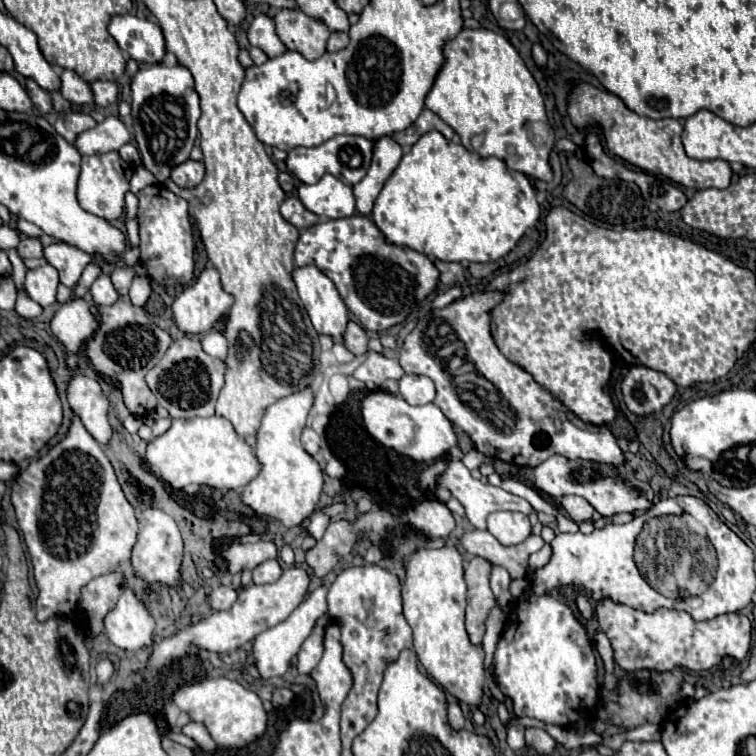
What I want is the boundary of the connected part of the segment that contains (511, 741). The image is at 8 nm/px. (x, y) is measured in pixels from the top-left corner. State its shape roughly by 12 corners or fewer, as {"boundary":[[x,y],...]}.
{"boundary":[[523,726],[507,728],[511,750],[525,748]]}

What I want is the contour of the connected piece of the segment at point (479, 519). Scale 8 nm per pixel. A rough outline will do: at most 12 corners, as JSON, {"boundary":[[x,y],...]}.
{"boundary":[[447,458],[437,486],[461,502],[469,522],[485,530],[499,510],[529,514],[527,500],[481,484],[461,460]]}

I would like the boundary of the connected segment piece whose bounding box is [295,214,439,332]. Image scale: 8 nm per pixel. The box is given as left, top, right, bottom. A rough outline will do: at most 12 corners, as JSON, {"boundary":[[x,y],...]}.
{"boundary":[[369,216],[301,230],[315,264],[365,330],[383,332],[439,282]]}

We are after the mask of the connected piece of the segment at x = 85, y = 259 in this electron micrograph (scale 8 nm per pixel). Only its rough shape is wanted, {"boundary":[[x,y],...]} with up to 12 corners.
{"boundary":[[49,244],[45,260],[61,284],[77,286],[87,264],[96,262],[75,246]]}

